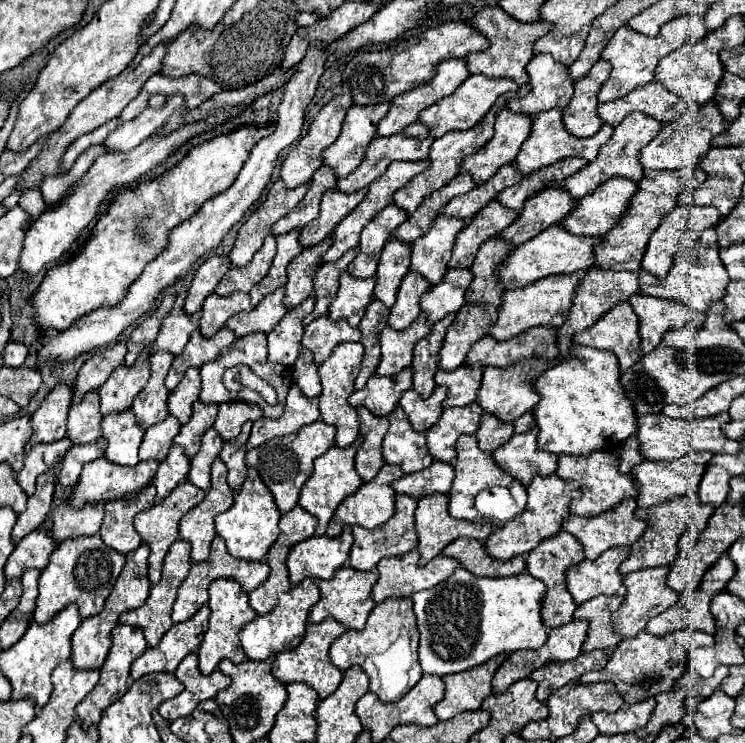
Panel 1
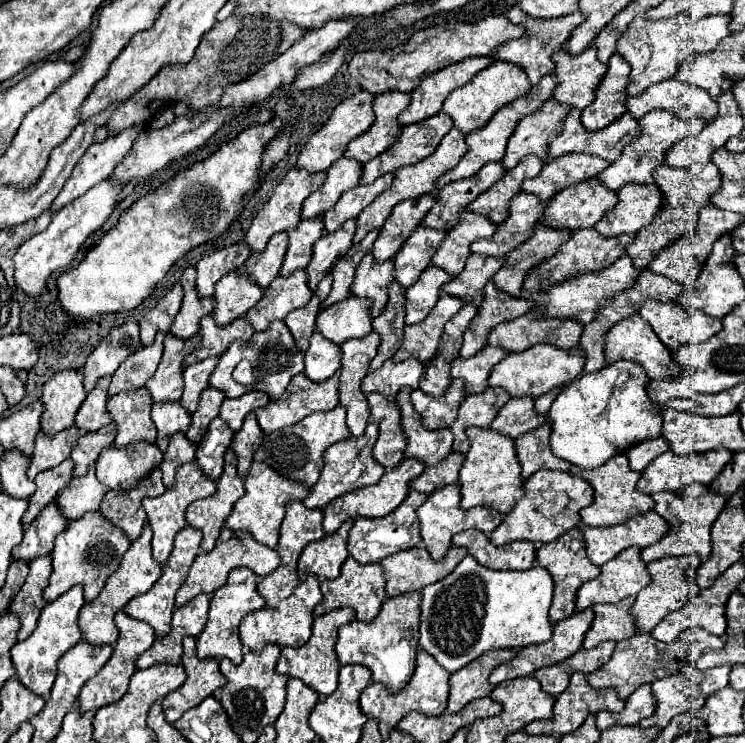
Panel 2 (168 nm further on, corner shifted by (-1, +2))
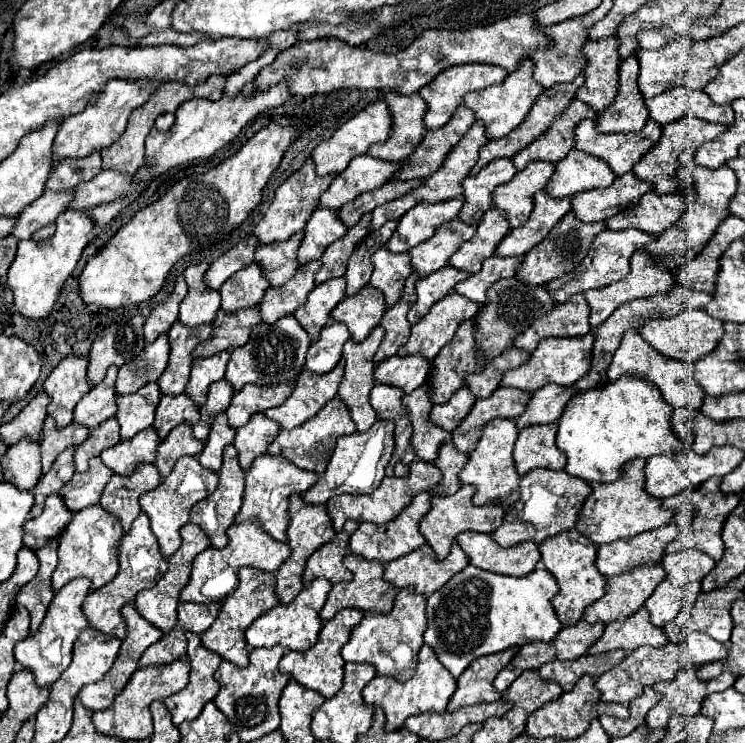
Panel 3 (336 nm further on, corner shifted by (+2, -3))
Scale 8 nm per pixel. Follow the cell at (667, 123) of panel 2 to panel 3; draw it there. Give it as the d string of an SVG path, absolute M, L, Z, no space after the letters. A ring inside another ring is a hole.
M685 117L685 119L677 119L669 125L663 127L663 135L659 139L659 143L633 167L633 173L639 177L639 179L645 179L649 183L655 185L655 191L659 195L669 195L669 193L675 193L679 189L679 183L675 179L677 175L677 169L681 167L681 161L679 161L679 155L683 151L697 151L703 143L707 141L713 141L717 139L719 135L723 135L727 131L725 125L715 125L715 123L705 123L703 119L693 119L693 117Z

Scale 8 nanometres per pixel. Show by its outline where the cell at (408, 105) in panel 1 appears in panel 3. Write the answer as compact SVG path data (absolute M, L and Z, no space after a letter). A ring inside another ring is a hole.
M453 65L445 71L441 71L431 83L427 83L419 93L427 101L427 113L425 113L425 125L429 129L439 129L453 117L455 109L463 103L463 95L471 91L479 91L497 83L503 83L507 77L507 71L495 65Z

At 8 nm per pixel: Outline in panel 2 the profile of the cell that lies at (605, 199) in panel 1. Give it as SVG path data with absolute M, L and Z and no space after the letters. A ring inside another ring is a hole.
M626 184L616 192L616 196L616 206L604 212L594 226L604 238L636 234L642 226L648 226L654 214L662 208L662 194L656 184Z

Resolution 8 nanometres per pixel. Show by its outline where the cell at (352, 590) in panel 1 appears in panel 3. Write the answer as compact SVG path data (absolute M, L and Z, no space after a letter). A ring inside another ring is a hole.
M347 555L345 557L345 567L355 575L353 581L349 583L337 583L333 585L325 607L321 609L321 619L329 621L335 617L337 611L345 609L345 607L353 607L353 609L361 609L361 611L373 611L373 613L389 613L395 597L397 597L397 587L391 585L389 581L383 579L383 563L379 561L367 561L361 555Z

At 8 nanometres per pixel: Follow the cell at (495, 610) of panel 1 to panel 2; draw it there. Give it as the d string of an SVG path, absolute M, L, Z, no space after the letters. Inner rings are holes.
M466 556L452 574L444 580L430 584L422 590L422 618L420 618L420 648L436 658L450 674L464 668L488 650L500 648L526 648L530 644L548 642L552 636L552 624L548 620L548 608L552 604L552 578L550 574L534 566L524 572L510 570L490 570Z

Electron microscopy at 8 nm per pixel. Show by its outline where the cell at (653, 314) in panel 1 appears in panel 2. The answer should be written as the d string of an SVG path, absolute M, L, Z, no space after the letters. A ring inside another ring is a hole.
M646 300L640 316L650 322L660 342L670 350L680 344L700 344L722 330L720 318L708 318L700 310L688 310L676 302Z

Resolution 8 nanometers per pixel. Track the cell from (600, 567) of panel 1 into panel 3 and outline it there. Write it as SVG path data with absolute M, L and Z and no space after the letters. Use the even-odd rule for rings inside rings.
M643 565L625 575L613 577L607 583L607 593L585 611L585 621L613 623L625 621L633 615L655 591L655 587L667 577L661 565Z

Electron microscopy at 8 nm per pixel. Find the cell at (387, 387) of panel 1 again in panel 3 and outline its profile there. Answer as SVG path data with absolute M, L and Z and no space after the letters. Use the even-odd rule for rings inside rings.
M393 355L385 361L381 361L375 369L375 381L387 383L393 387L403 389L405 393L411 393L413 389L425 385L429 381L431 373L431 361L427 361L423 355Z

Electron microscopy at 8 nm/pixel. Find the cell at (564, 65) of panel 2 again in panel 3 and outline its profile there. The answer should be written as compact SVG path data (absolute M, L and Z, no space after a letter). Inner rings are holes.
M607 37L589 41L583 51L587 57L587 69L585 73L585 85L577 93L577 97L593 107L595 111L605 111L619 91L619 39Z

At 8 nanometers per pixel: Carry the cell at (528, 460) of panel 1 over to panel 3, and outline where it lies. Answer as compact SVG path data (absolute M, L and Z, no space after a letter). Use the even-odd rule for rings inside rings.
M557 423L529 425L519 431L513 451L519 475L525 475L527 471L537 467L549 467L555 471L565 469L567 459L555 445L555 433L557 433Z

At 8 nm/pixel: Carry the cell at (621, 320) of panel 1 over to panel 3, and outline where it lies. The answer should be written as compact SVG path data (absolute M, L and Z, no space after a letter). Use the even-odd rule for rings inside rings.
M627 331L621 339L619 349L613 355L607 377L609 377L609 381L619 379L621 375L635 375L639 379L647 379L663 393L663 399L667 403L671 403L673 409L687 407L691 411L699 411L703 405L703 399L705 399L705 391L695 381L693 369L695 369L693 363L675 361L675 359L663 357L663 355L657 355L657 351L653 351L653 347L649 347L649 343L645 343L645 339L641 339L641 335L637 331Z

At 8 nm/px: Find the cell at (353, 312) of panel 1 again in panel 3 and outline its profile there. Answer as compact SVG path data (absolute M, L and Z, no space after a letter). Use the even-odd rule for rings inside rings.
M379 247L373 255L373 265L375 271L369 285L385 295L387 307L393 307L401 297L405 279L413 271L409 253L399 255L399 253L391 253L387 247Z

